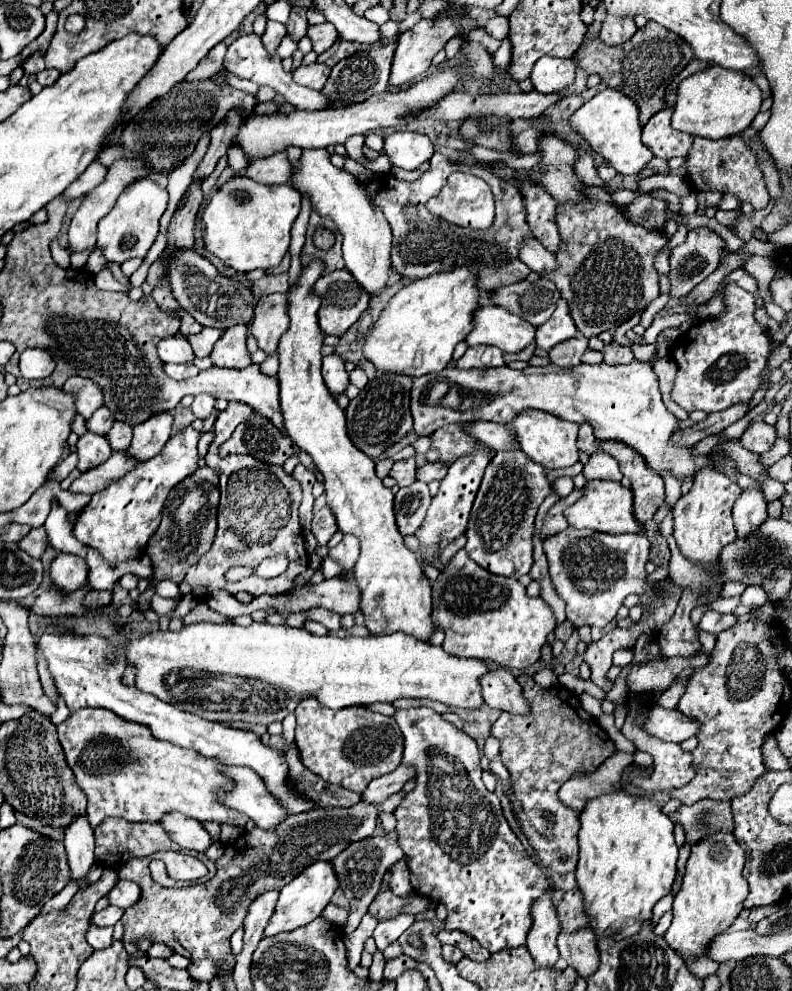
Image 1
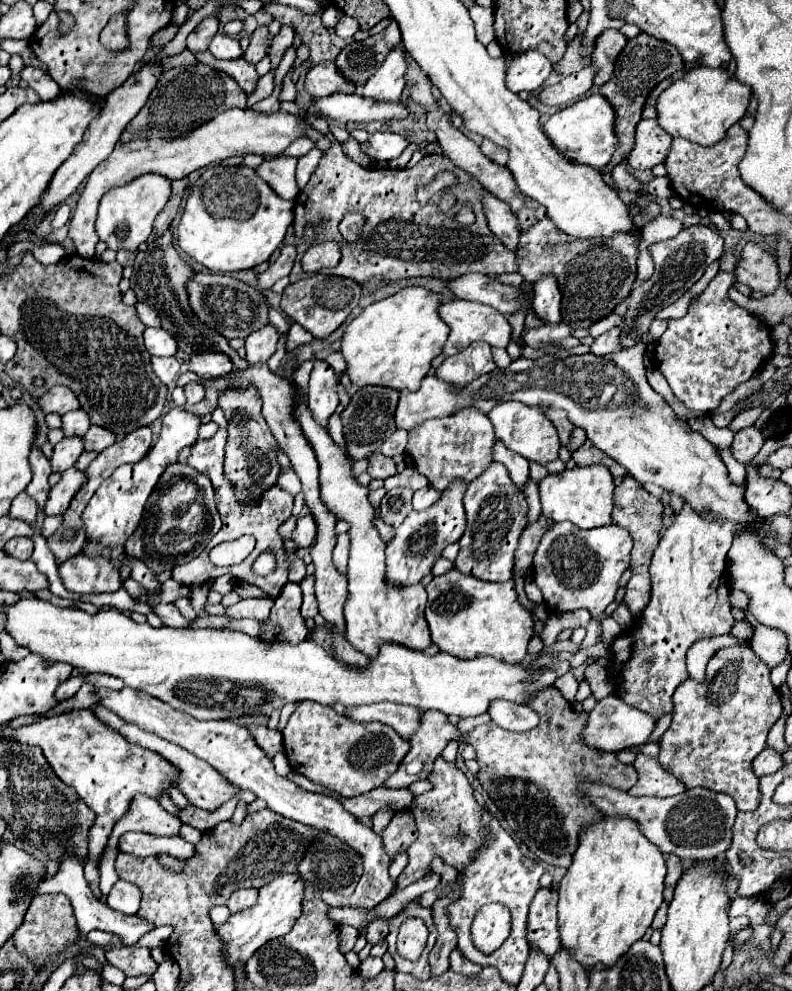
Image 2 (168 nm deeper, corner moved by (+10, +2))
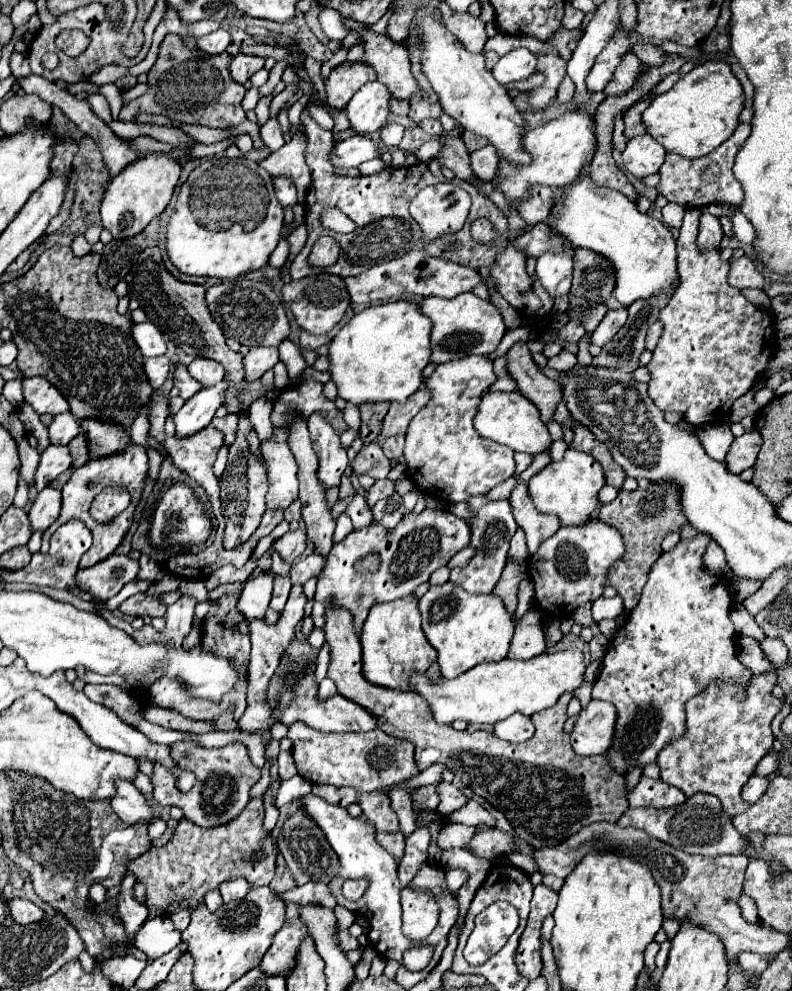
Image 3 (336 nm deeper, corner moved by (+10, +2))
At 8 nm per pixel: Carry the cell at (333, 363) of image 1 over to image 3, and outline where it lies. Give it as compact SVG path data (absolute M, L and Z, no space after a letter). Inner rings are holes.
M320 412L310 414L306 422L308 422L310 438L320 462L320 468L318 468L320 484L326 490L330 486L338 486L340 476L348 466L346 448L340 444L340 434L336 434L336 428L332 428L332 424L328 424Z

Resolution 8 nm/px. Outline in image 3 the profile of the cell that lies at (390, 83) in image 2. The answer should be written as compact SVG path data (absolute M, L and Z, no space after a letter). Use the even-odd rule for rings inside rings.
M372 80L364 84L348 102L346 114L350 120L350 128L356 134L376 132L390 120L390 100L392 94L388 86L380 80Z

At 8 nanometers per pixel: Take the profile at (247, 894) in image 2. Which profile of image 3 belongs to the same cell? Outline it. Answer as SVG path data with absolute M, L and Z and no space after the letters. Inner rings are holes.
M244 878L228 880L228 882L222 882L222 886L220 886L220 894L222 894L224 902L234 902L234 900L246 898L248 890L250 890L250 884Z

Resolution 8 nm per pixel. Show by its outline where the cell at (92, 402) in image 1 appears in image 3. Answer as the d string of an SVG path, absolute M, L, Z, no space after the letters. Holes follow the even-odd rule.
M38 376L24 378L22 388L24 388L24 400L38 414L62 414L62 412L70 410L66 398L46 378L38 378Z

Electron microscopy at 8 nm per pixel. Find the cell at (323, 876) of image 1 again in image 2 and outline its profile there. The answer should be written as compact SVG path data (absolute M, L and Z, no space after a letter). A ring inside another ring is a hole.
M284 874L258 890L258 902L254 906L230 914L230 918L220 926L214 924L214 932L220 936L220 940L224 944L224 958L228 962L228 966L230 968L246 966L248 958L258 948L262 948L268 940L286 934L294 926L296 918L300 916L302 898L304 898L304 882L300 880L300 876Z

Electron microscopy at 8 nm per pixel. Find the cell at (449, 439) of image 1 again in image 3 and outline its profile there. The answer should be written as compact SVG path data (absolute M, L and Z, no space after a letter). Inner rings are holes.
M476 354L438 364L426 380L426 388L432 390L432 398L416 418L412 418L404 446L408 478L420 492L446 502L464 502L474 494L492 490L514 474L514 452L508 446L482 438L474 430L474 414L482 392L494 382L496 374L492 370L492 360Z

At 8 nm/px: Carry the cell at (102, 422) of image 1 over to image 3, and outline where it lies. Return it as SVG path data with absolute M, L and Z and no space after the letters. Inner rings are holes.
M64 412L54 416L50 424L50 442L52 444L68 444L74 436L80 434L80 420L72 412Z

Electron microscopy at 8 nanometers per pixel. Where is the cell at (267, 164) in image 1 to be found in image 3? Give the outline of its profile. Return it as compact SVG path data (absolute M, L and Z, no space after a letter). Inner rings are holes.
M274 176L274 190L282 206L294 206L296 204L296 186L286 176Z

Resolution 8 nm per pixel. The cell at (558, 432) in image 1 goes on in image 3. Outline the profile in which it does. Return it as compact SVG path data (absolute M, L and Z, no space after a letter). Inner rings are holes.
M486 392L482 396L478 414L474 418L474 428L478 430L480 436L490 438L490 440L494 440L498 444L510 446L512 450L526 452L530 456L546 452L550 448L550 444L552 444L548 428L540 420L540 412L520 392Z

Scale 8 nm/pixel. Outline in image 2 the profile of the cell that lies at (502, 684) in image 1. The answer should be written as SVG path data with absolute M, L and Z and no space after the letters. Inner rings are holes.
M496 700L488 710L490 718L504 730L528 732L538 726L538 714L530 706L516 706L512 702Z

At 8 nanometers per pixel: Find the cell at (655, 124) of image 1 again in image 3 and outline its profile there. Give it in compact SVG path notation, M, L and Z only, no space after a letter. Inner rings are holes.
M650 134L634 136L632 140L628 140L626 150L622 152L626 170L638 178L658 172L664 162L664 156L666 156L664 146L660 146Z

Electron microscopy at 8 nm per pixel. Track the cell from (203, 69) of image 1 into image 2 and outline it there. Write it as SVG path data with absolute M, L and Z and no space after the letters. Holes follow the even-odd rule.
M208 16L200 20L200 24L188 34L188 50L190 52L204 52L208 50L208 42L218 32L218 20L214 16Z

